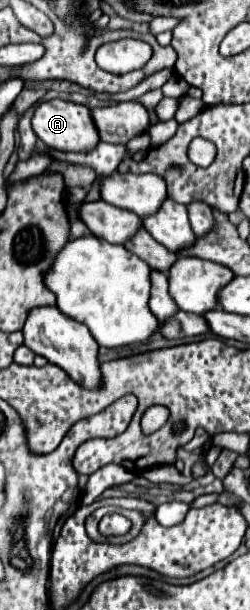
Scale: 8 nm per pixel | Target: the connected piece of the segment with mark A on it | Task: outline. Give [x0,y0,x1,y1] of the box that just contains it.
[33,99,99,153]

